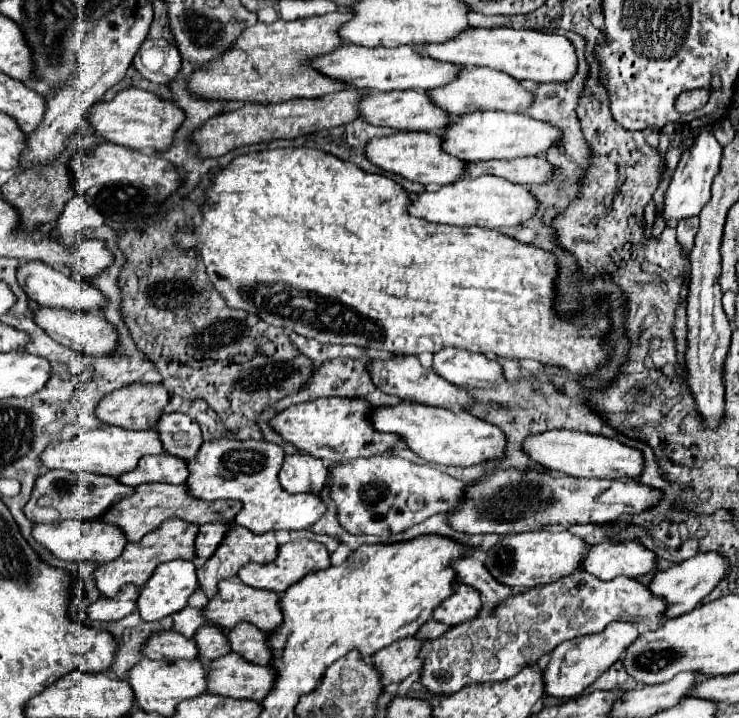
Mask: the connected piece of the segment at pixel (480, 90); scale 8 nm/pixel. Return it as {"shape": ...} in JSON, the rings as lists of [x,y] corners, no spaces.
{"shape":[[[462,67],[456,79],[450,83],[426,91],[430,101],[444,109],[448,115],[454,117],[454,113],[470,113],[470,109],[502,109],[508,113],[522,113],[534,99],[534,95],[522,87],[520,81],[514,81],[512,77],[506,77],[506,73],[498,73],[494,69],[486,67]]]}

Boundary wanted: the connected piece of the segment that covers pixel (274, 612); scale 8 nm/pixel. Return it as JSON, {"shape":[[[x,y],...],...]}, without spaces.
{"shape":[[[236,577],[234,579],[226,579],[218,583],[218,593],[208,601],[208,605],[204,607],[204,619],[210,625],[216,625],[224,631],[230,631],[234,625],[246,621],[256,625],[260,631],[268,633],[274,631],[274,627],[280,625],[282,613],[278,609],[278,593],[270,593],[270,591],[262,591],[262,589],[250,589],[246,585],[242,585]]]}

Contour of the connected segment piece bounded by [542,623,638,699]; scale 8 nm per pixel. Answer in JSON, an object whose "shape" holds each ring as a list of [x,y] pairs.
{"shape":[[[614,623],[614,625],[608,625],[598,635],[582,635],[582,637],[576,637],[576,639],[570,639],[570,641],[558,645],[558,649],[554,649],[554,653],[550,653],[550,661],[548,661],[548,665],[544,667],[544,673],[542,673],[544,695],[554,697],[554,699],[580,695],[612,663],[616,663],[622,657],[626,647],[638,637],[636,627],[638,625],[630,625],[630,623]]]}

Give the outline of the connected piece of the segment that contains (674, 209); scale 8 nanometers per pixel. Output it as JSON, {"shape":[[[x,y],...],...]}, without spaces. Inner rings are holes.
{"shape":[[[700,133],[692,147],[682,153],[682,159],[672,175],[672,181],[664,193],[664,205],[660,209],[660,217],[668,225],[676,225],[682,219],[690,219],[702,211],[702,207],[710,201],[710,185],[714,181],[714,175],[718,173],[718,165],[722,159],[722,145],[712,137],[712,133]]]}

